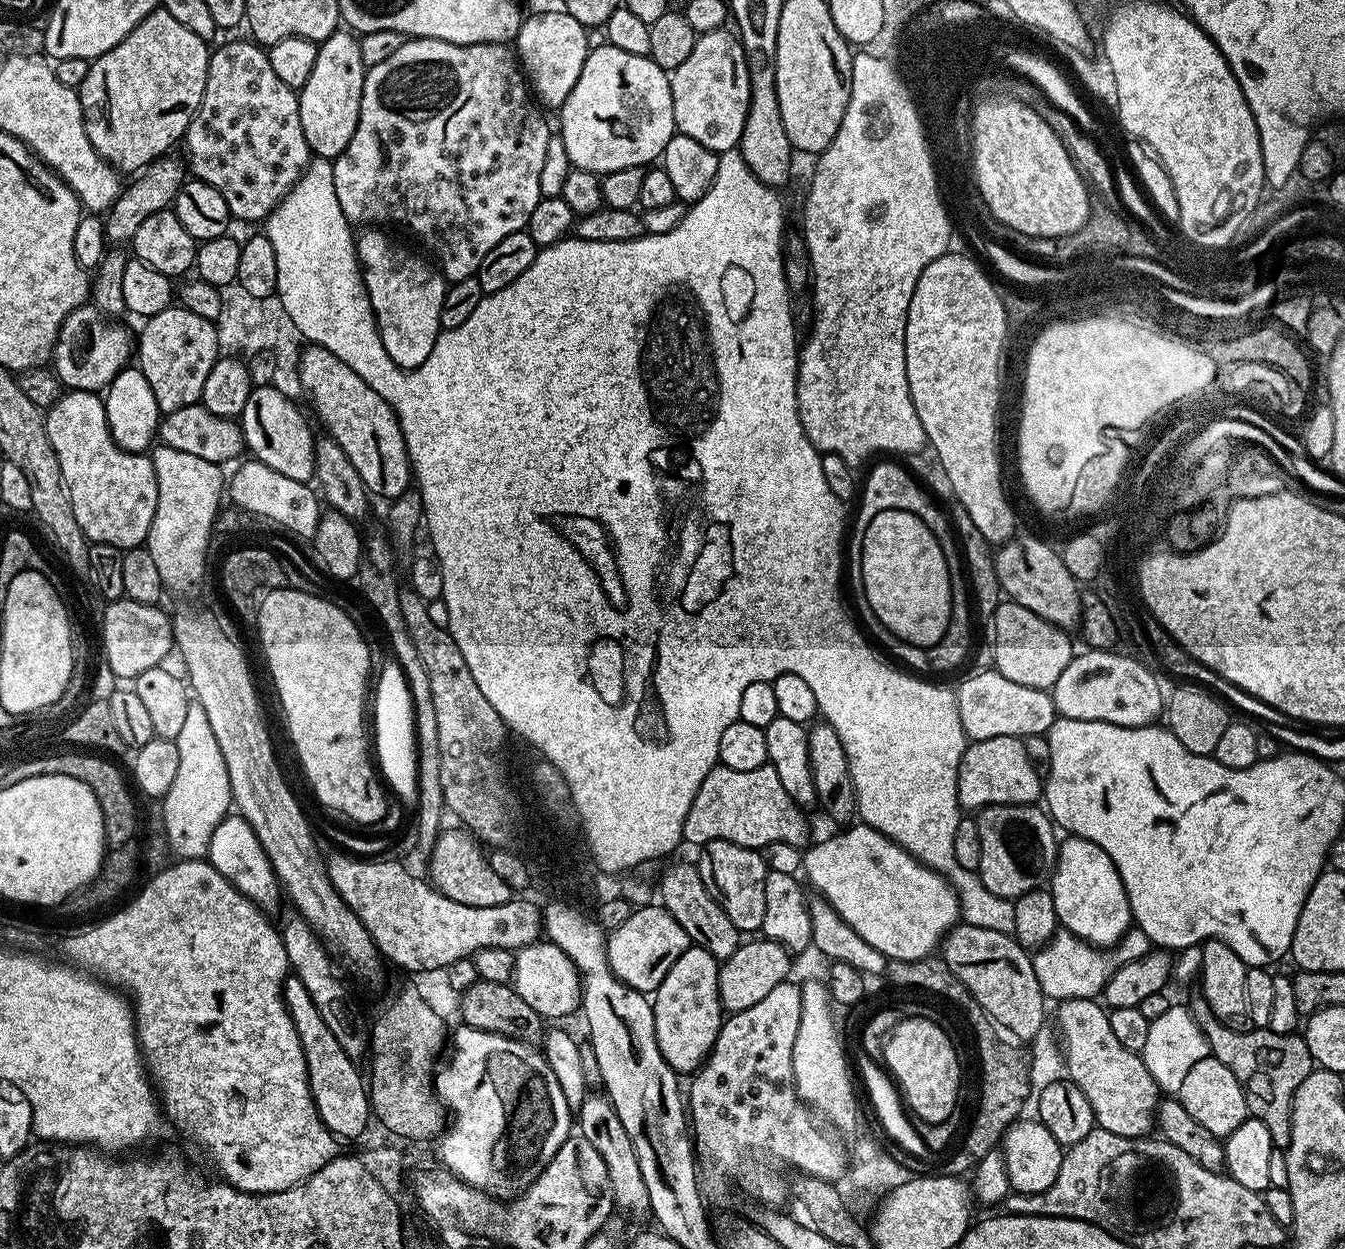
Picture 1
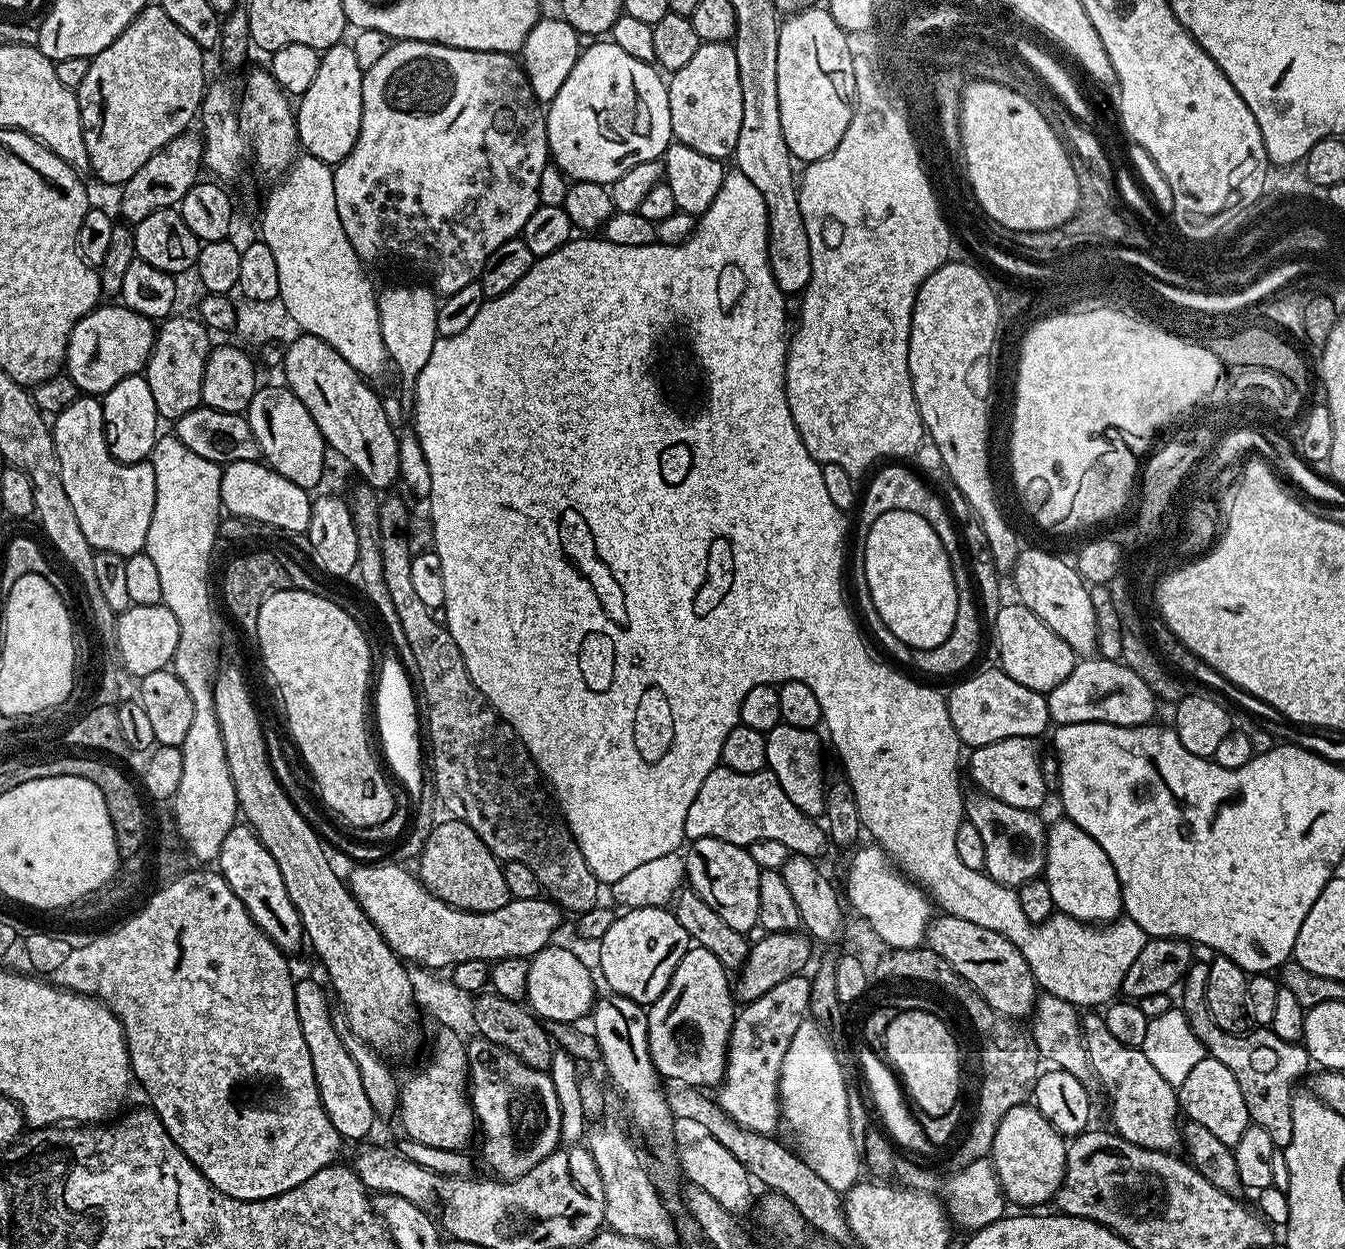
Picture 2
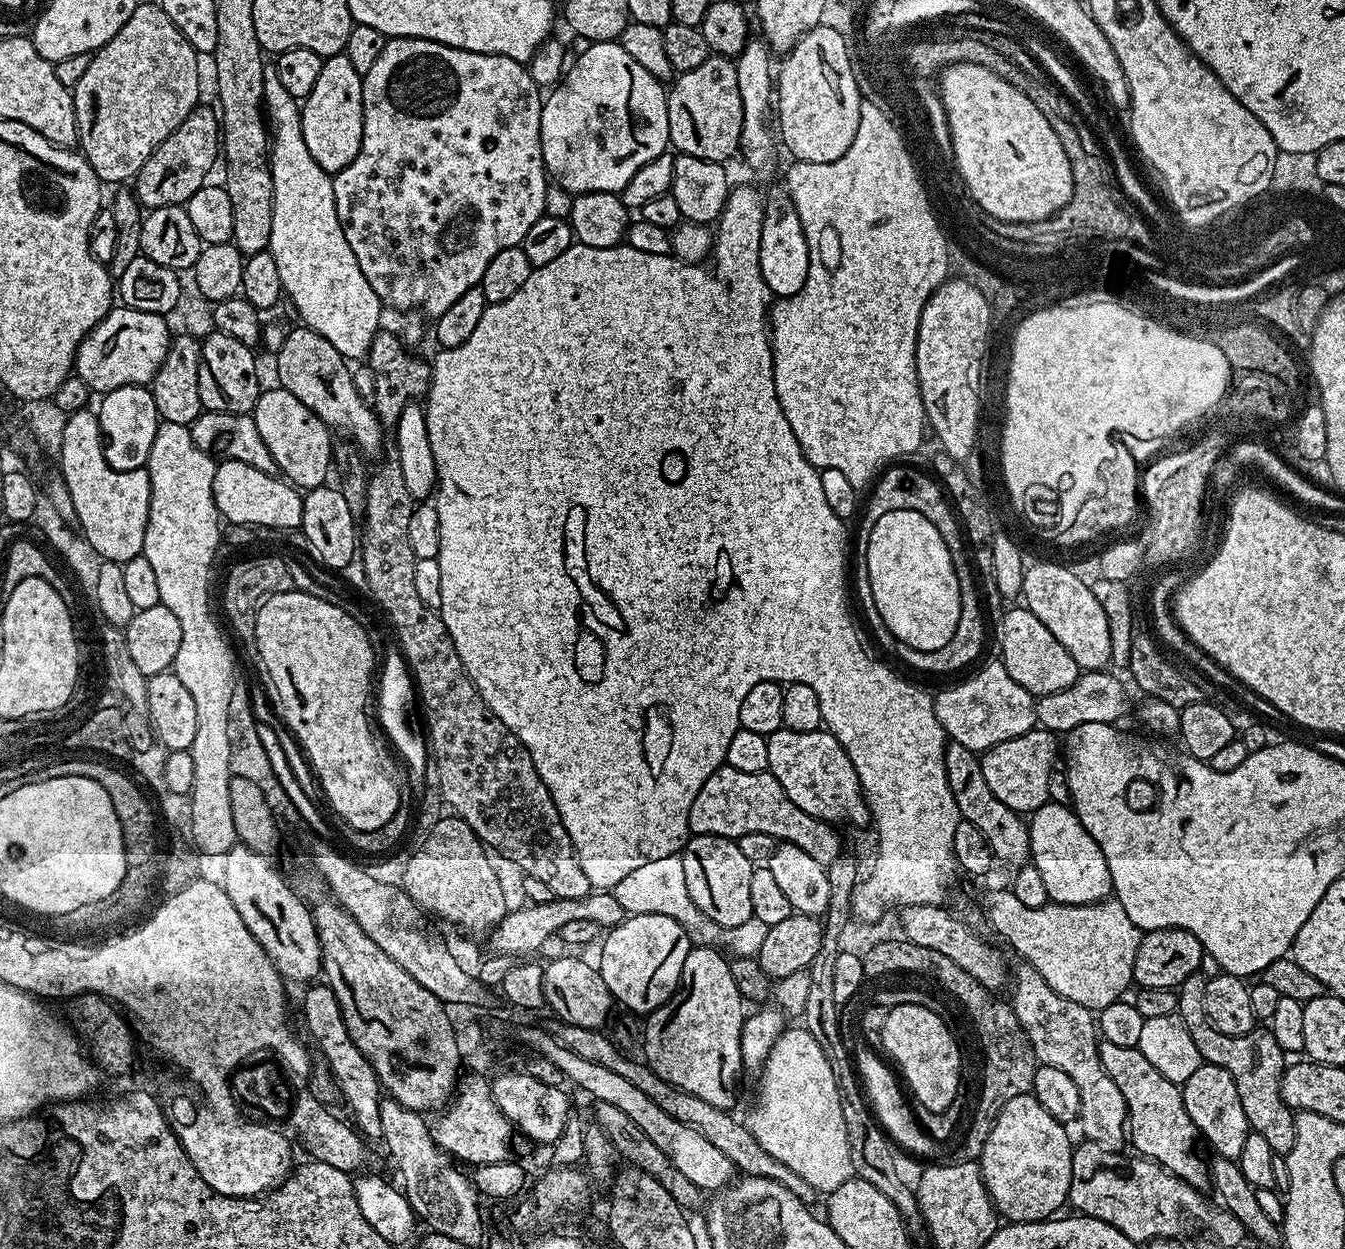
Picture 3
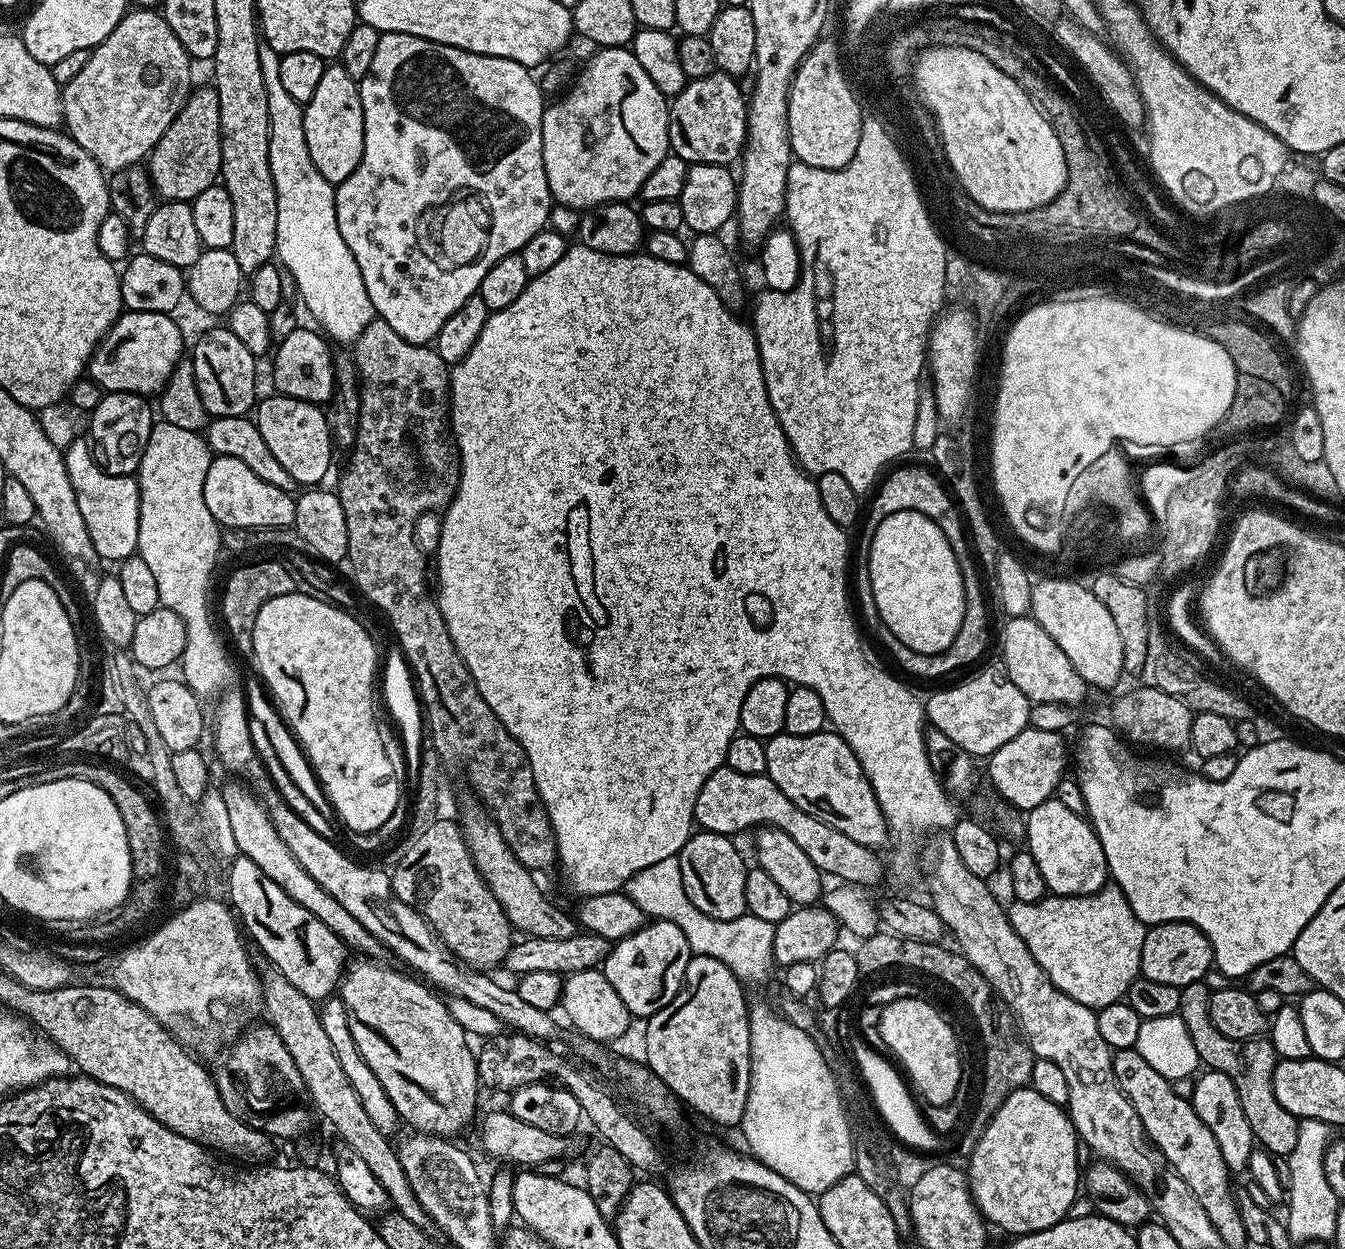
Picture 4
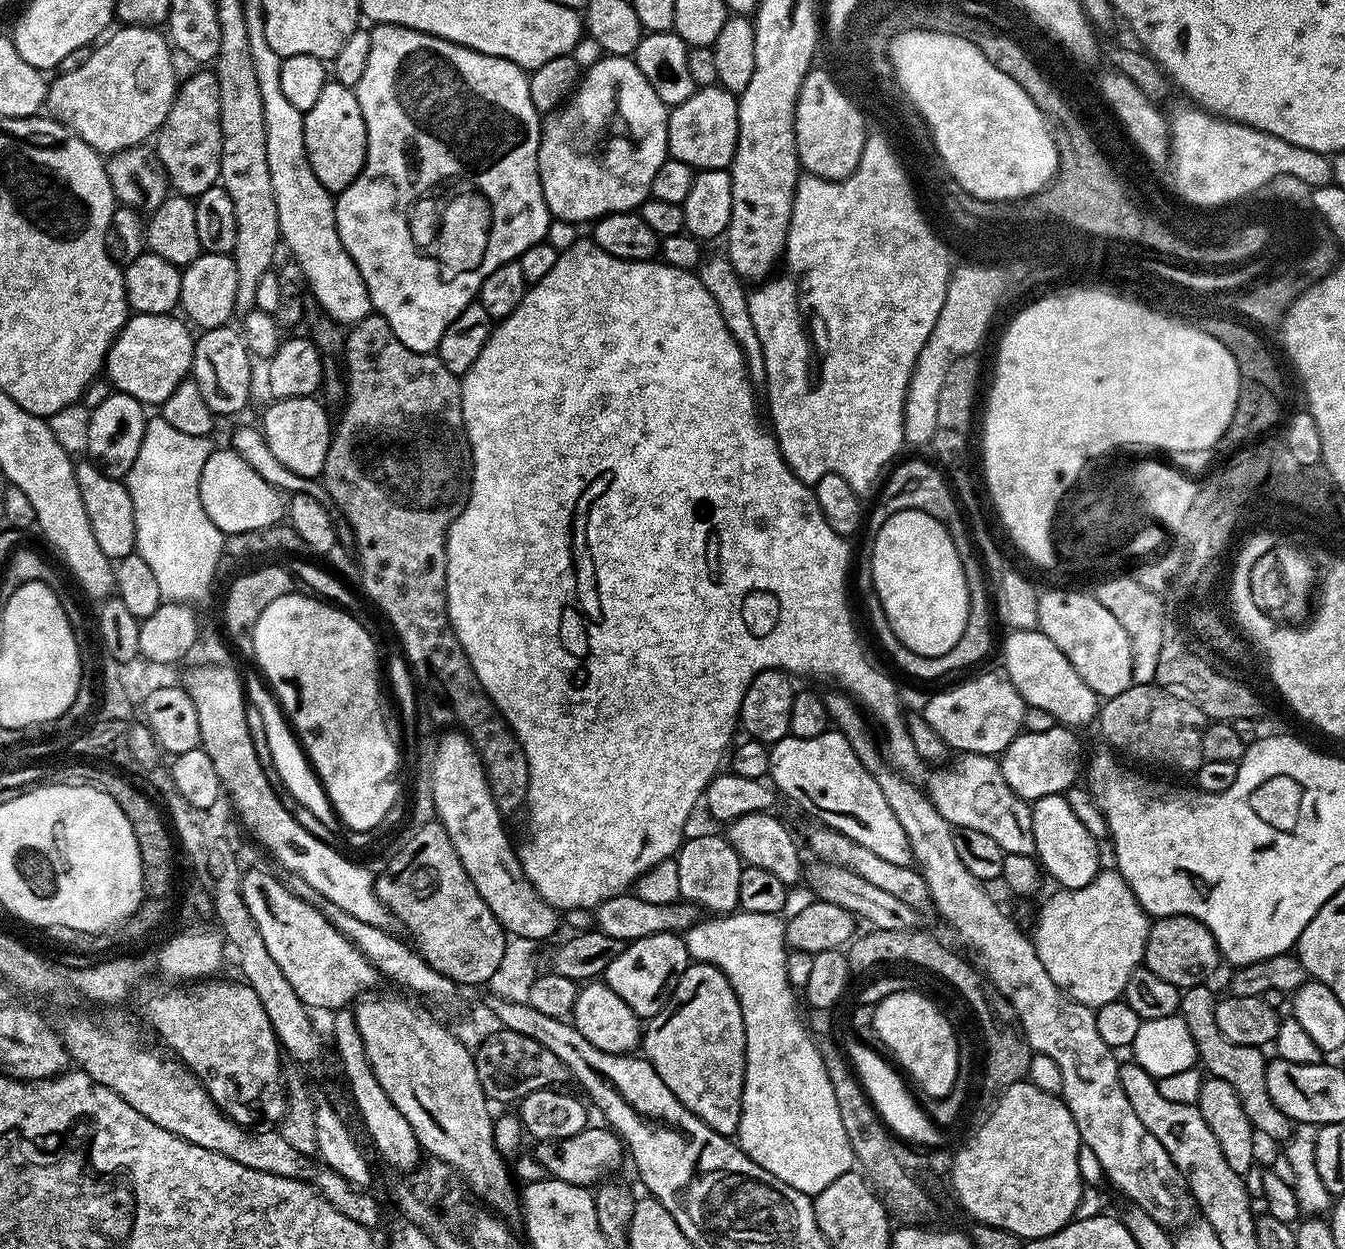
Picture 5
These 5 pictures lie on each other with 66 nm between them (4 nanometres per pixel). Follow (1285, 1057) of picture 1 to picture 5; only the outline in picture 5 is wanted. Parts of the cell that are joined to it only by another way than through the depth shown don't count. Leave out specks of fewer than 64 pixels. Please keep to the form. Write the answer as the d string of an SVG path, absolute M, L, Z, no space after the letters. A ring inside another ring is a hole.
M1203 983L1183 989L1178 1013L1186 1022L1186 1027L1194 1038L1199 1063L1209 1077L1217 1076L1222 1078L1222 1082L1230 1082L1230 1086L1234 1086L1234 1094L1238 1094L1253 1129L1257 1133L1265 1132L1268 1136L1276 1136L1284 1127L1286 1127L1285 1129L1289 1127L1290 1121L1274 1106L1274 1102L1270 1098L1270 1090L1266 1090L1268 1060L1266 1056L1263 1056L1265 1053L1258 1048L1230 1042L1222 1034L1222 1030L1218 1030L1218 1022L1214 1022L1217 997L1212 996L1208 987L1207 983Z

